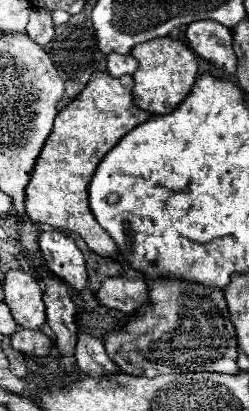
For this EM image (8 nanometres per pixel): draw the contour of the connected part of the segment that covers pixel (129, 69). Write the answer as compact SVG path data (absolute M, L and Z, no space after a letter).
M109 55L107 57L107 71L113 77L133 75L137 71L137 59L133 55Z

